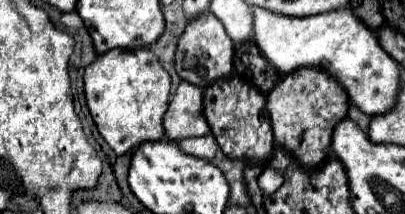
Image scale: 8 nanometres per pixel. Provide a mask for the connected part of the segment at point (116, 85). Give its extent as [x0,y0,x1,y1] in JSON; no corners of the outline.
[84,48,170,156]

